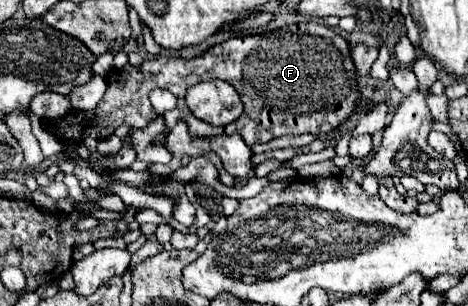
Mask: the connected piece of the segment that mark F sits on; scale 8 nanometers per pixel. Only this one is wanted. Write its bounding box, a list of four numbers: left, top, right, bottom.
[45,20,359,146]

